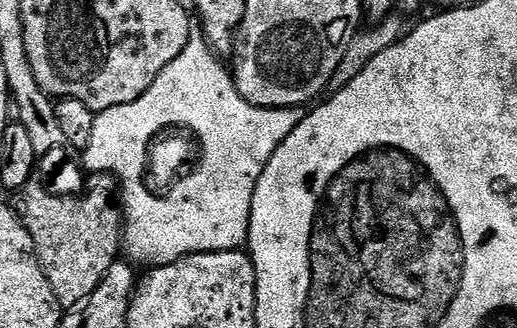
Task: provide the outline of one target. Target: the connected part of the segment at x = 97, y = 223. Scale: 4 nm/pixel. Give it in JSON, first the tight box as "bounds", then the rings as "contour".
{"bounds":[18,182,122,310],"contour":[[[33,182],[22,189],[19,197],[18,215],[26,226],[30,238],[36,247],[36,257],[40,259],[42,270],[58,298],[61,309],[72,310],[83,305],[94,294],[94,290],[110,270],[112,264],[117,263],[122,252],[122,212],[117,201],[112,200],[104,192],[85,191],[81,195],[70,197],[56,197],[46,191],[39,182]]]}

